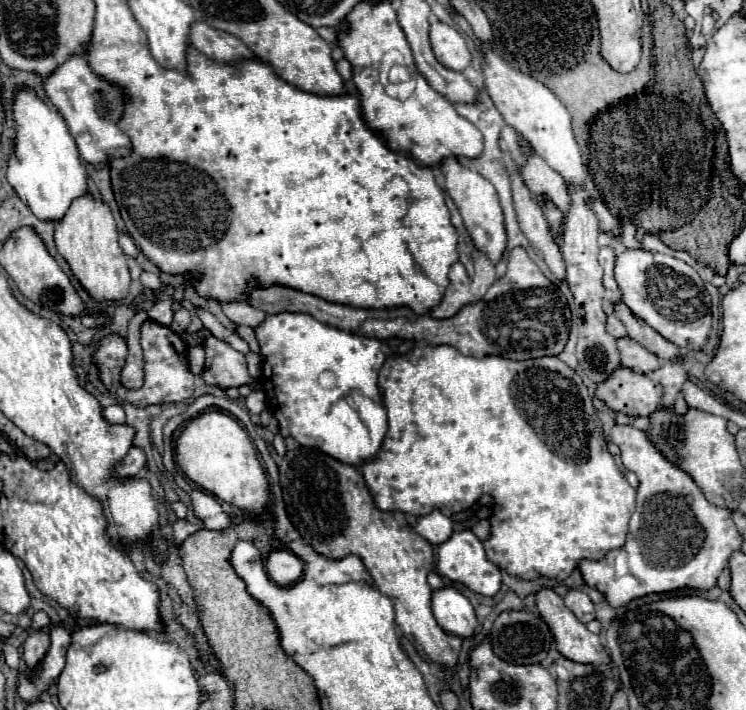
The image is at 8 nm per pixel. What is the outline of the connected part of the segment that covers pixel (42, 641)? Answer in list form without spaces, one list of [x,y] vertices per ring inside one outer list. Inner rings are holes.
[[[46,632],[30,634],[24,642],[24,654],[22,654],[26,666],[30,666],[30,668],[38,666],[44,660],[48,648],[50,648],[50,636]]]

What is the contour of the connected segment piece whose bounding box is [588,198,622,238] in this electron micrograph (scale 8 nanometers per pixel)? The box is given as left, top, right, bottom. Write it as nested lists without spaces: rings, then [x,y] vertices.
[[[588,198],[588,206],[594,210],[594,214],[598,216],[598,222],[600,222],[600,230],[610,234],[612,238],[618,238],[620,232],[622,232],[622,226],[618,222],[616,216],[610,214],[610,210],[606,208],[606,204],[600,200],[600,198]]]

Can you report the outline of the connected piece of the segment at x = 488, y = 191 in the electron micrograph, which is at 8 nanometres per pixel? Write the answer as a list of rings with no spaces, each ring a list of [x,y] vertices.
[[[446,158],[440,164],[440,170],[444,174],[446,192],[454,198],[454,202],[462,214],[464,226],[466,226],[470,238],[474,240],[476,248],[482,254],[486,254],[486,258],[492,264],[498,264],[506,250],[506,226],[504,226],[504,214],[502,214],[494,186],[490,186],[490,182],[486,182],[486,178],[482,178],[476,170],[462,166],[456,158]]]

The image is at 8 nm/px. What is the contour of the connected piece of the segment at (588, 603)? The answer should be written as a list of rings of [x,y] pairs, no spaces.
[[[568,590],[568,594],[564,596],[564,604],[576,614],[576,618],[580,620],[580,622],[584,622],[584,624],[588,624],[588,622],[592,622],[594,618],[596,618],[596,614],[594,614],[594,604],[592,604],[592,600],[588,598],[588,594],[586,592],[582,592],[582,590]]]

